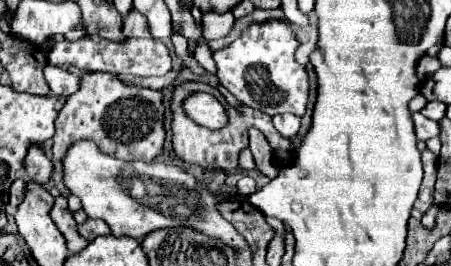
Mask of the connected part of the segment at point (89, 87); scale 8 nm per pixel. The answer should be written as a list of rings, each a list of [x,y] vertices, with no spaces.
[[[88,73],[80,89],[68,97],[58,119],[54,135],[54,159],[60,161],[70,143],[76,139],[94,141],[100,151],[124,161],[152,161],[164,145],[164,105],[162,93],[152,89],[128,87],[112,73]]]

